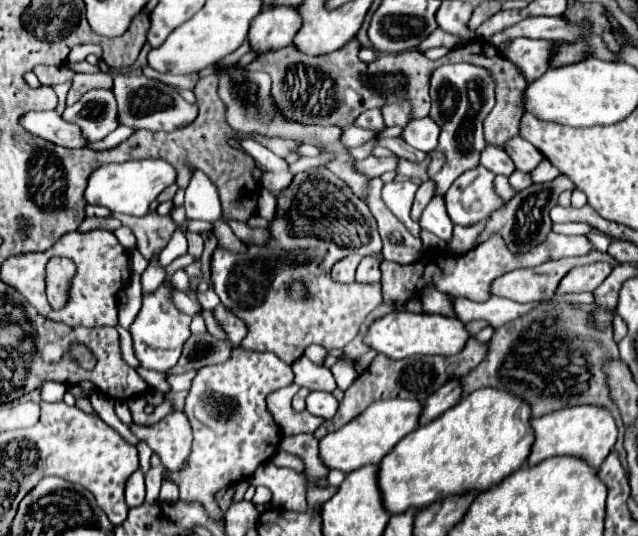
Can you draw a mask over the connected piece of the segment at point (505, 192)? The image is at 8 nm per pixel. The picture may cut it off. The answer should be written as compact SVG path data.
M497 175L495 177L494 187L496 193L506 201L510 200L518 193L518 191L511 188L507 177L504 177L503 175Z

